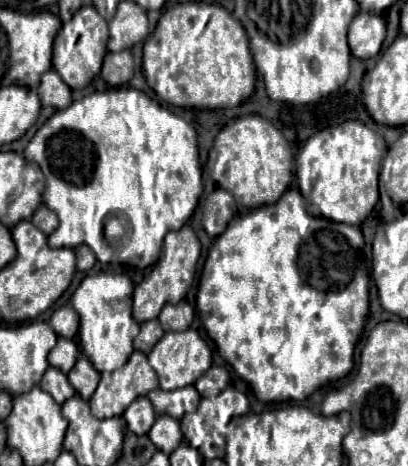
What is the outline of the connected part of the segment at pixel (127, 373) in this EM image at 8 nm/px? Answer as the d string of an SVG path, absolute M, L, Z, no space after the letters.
M133 352L129 362L109 374L101 374L101 382L91 396L91 412L97 418L121 416L125 408L139 396L157 388L157 376L143 352Z

